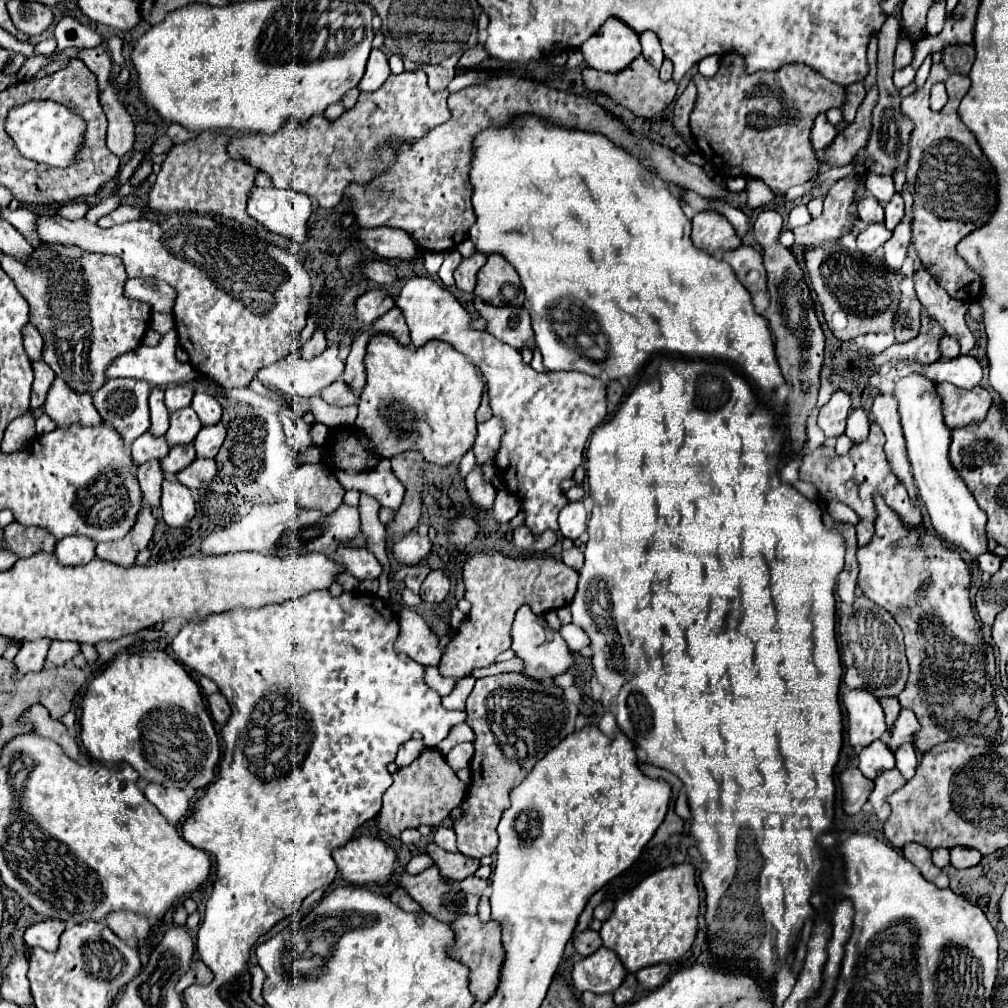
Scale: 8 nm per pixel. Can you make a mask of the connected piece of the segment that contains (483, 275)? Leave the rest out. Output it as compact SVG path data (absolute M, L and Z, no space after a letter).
M490 255L486 267L478 271L474 295L494 307L522 305L524 291L516 269L500 255Z

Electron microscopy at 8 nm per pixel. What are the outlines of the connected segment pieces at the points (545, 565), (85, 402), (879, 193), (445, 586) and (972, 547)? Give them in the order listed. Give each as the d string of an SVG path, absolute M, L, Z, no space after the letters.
M492 549L470 553L462 569L466 585L464 597L472 603L472 609L446 645L438 665L440 675L452 679L462 679L478 667L492 665L498 653L510 649L510 627L518 607L528 605L537 615L566 607L570 605L578 583L578 573L552 557L510 557Z
M60 377L54 379L48 391L44 411L58 423L58 427L66 427L70 423L98 425L102 421L92 405L92 393L76 393Z
M868 173L868 175L866 175L866 181L864 181L864 187L866 187L880 203L890 201L890 197L896 193L896 191L894 191L894 181L892 181L890 175L874 175L874 173Z
M432 571L422 587L420 587L420 597L426 603L442 603L450 593L450 579L442 571Z
M910 373L908 377L896 381L894 397L898 401L898 411L902 419L904 439L908 461L912 465L912 475L918 487L918 493L930 513L936 533L940 533L954 547L964 549L966 553L978 557L988 551L986 541L986 513L978 507L970 489L964 485L962 477L950 463L950 429L944 423L942 415L942 397L936 393L936 383L922 373Z

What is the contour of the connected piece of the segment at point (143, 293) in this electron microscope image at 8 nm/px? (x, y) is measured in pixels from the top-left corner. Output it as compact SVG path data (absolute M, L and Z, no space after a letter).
M128 279L126 295L130 299L148 303L158 313L168 313L168 315L172 315L172 305L176 301L176 291L168 283L156 279Z

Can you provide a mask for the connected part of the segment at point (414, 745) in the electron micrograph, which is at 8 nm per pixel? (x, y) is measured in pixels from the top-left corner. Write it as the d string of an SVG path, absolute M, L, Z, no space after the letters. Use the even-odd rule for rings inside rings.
M408 740L400 746L395 763L398 767L410 765L421 754L425 747L423 740Z

